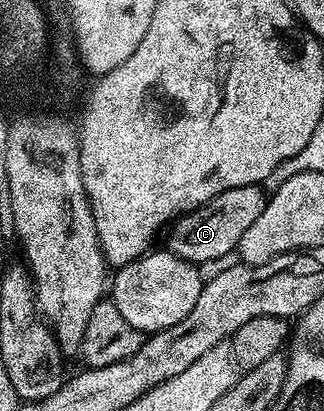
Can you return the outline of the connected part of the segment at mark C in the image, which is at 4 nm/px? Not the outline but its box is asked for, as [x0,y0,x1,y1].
[167,185,265,264]

